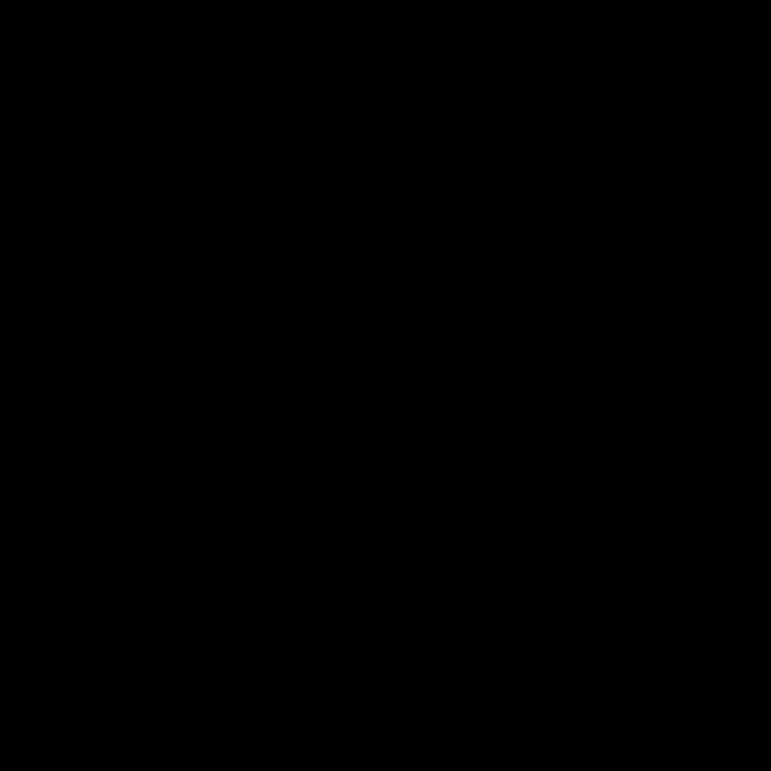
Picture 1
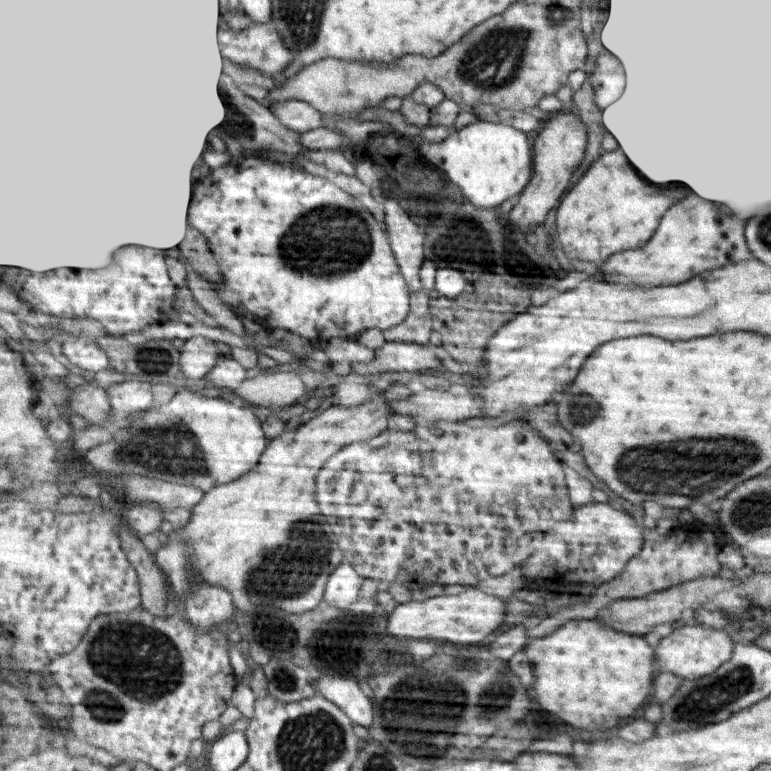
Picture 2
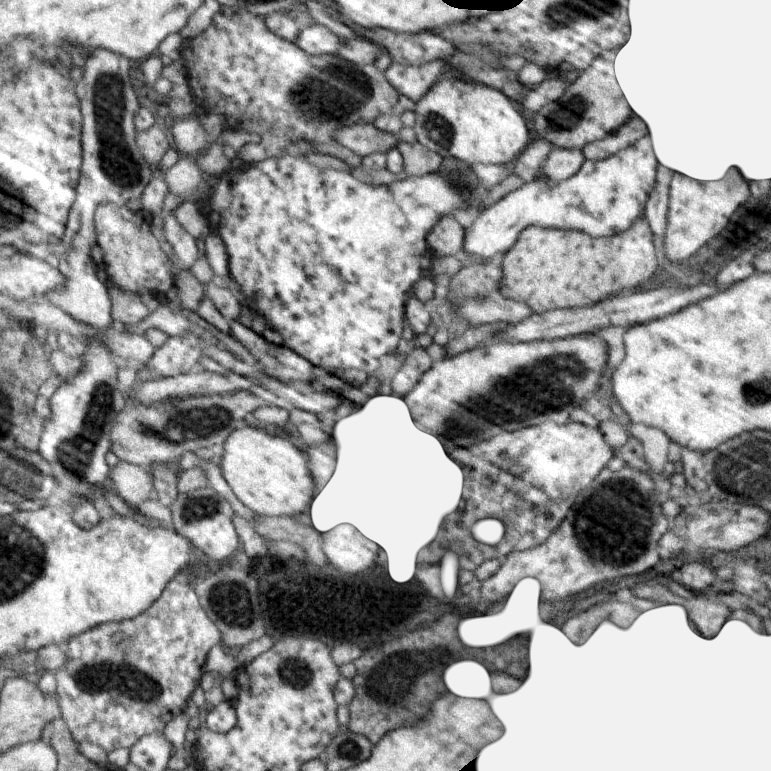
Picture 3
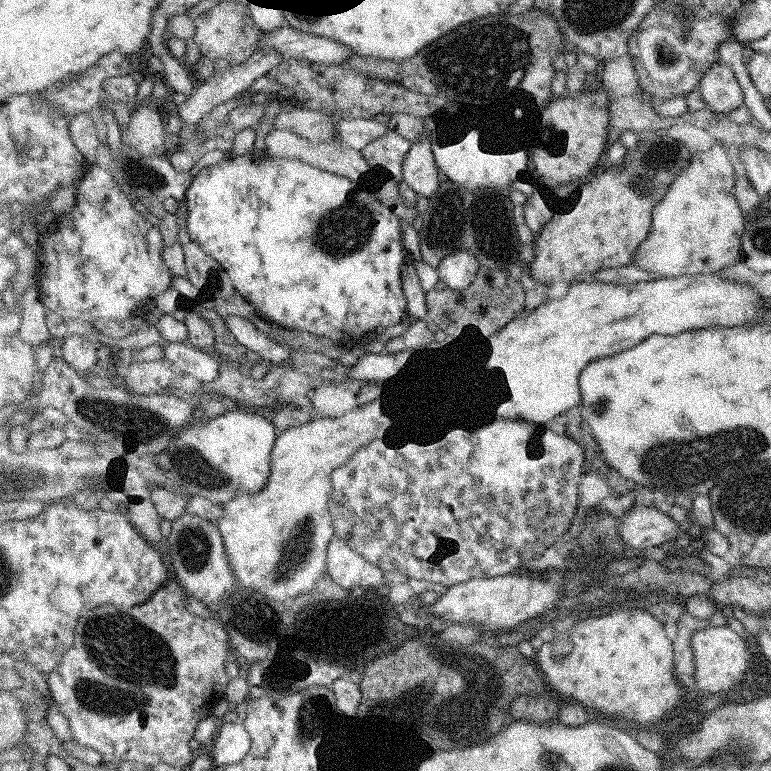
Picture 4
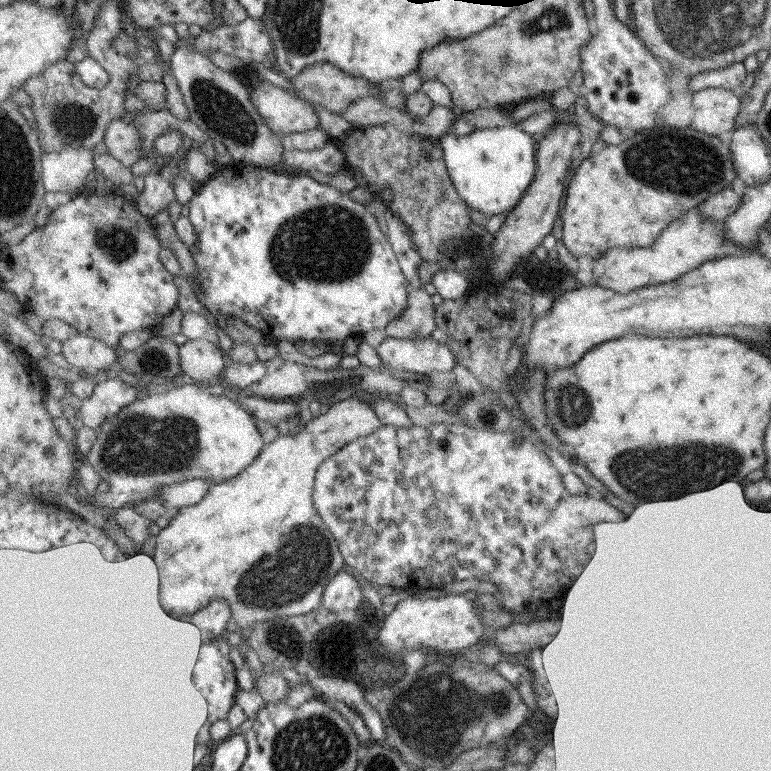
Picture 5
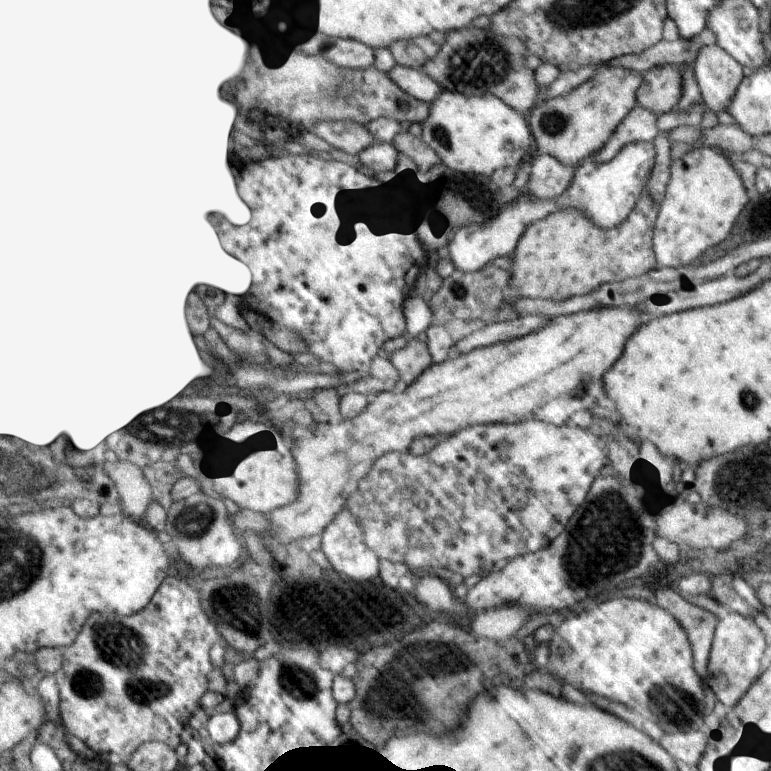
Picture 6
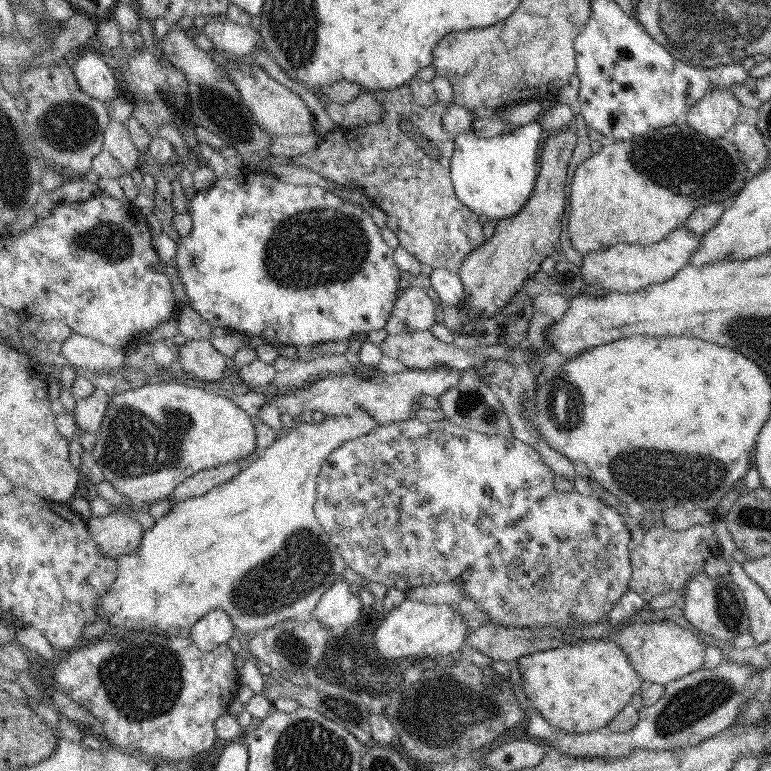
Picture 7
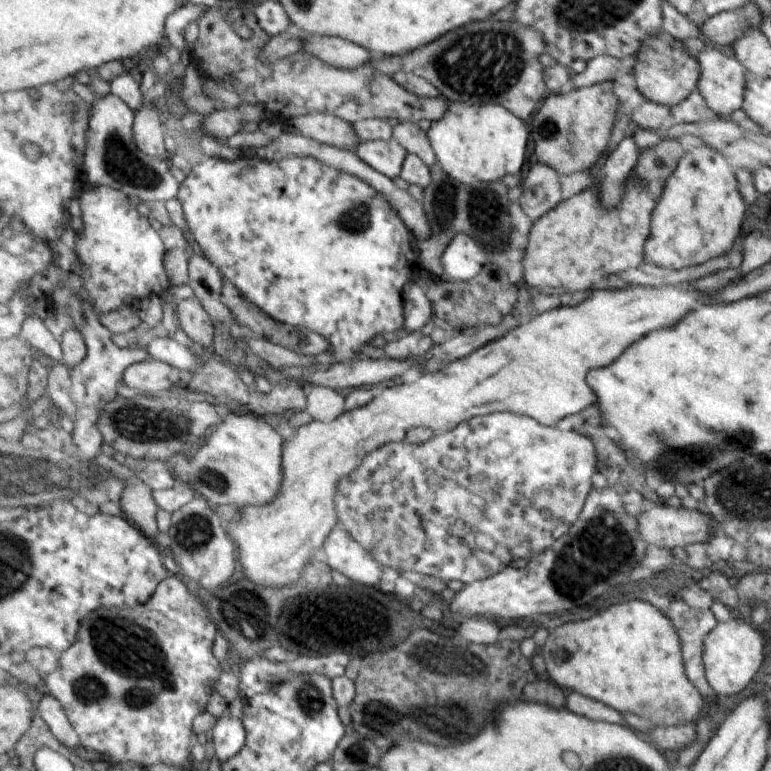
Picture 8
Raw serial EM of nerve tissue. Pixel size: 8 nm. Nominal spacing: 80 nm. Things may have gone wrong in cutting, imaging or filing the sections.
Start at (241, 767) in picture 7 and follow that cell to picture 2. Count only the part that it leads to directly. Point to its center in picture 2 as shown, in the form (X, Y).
(230, 751)

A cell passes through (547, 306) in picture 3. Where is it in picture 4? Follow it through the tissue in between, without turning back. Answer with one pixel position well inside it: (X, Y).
(597, 227)

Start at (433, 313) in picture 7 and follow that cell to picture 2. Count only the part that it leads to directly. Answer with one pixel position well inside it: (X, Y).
(417, 330)

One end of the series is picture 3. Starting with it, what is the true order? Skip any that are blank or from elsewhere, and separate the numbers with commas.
3, 6, 8, 4, 2, 5, 7

